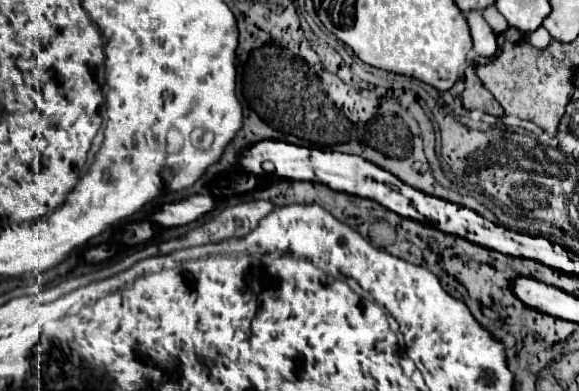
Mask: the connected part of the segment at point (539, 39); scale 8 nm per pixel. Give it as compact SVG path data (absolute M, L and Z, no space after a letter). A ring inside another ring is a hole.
M541 26L539 29L537 29L537 31L534 31L528 35L527 41L534 47L543 49L549 45L549 41L551 41L551 35L549 35L548 31Z

